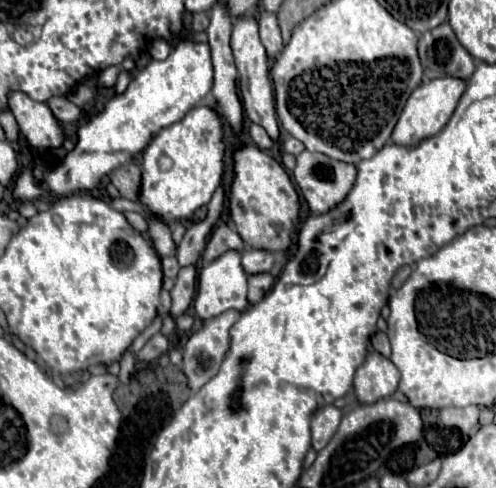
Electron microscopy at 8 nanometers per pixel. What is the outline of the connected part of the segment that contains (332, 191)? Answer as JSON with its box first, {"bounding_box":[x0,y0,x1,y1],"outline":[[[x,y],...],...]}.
{"bounding_box":[293,150,357,214],"outline":[[[303,150],[297,156],[297,166],[293,170],[295,184],[301,188],[303,198],[307,200],[313,214],[325,214],[327,210],[331,210],[331,206],[337,206],[339,202],[343,202],[343,198],[349,194],[351,186],[355,184],[355,174],[357,170],[353,164],[345,164],[325,154],[309,152],[309,150]]]}

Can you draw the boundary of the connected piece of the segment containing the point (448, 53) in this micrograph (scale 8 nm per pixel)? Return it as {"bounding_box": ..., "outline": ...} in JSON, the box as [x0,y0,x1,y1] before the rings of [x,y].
{"bounding_box":[419,22,475,82],"outline":[[[447,22],[419,36],[419,58],[429,80],[453,76],[467,82],[475,70],[471,54],[459,44]]]}

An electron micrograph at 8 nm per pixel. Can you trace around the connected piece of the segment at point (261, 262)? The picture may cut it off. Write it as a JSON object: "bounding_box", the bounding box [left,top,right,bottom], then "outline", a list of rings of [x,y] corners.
{"bounding_box":[243,248,273,274],"outline":[[[247,248],[243,252],[243,270],[247,270],[247,274],[263,274],[269,272],[271,266],[273,266],[271,252],[257,250],[257,248]]]}

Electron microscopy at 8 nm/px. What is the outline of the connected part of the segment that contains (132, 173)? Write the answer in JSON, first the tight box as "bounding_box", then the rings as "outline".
{"bounding_box":[113,162,141,200],"outline":[[[133,162],[123,164],[113,170],[113,186],[121,192],[127,200],[139,200],[139,186],[141,186],[141,168]]]}

